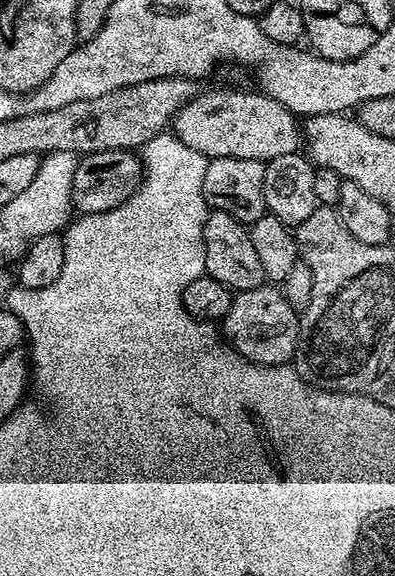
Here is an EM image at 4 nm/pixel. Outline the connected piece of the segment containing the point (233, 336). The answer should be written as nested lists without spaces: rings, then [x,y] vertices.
[[[263,284],[234,294],[232,304],[220,323],[225,341],[242,358],[259,366],[285,366],[298,348],[300,314],[285,299],[283,291],[274,284]]]

